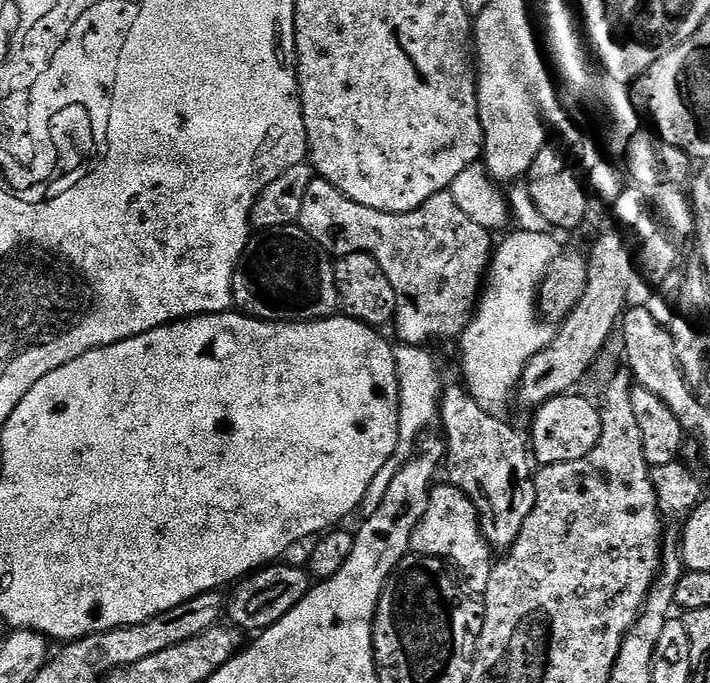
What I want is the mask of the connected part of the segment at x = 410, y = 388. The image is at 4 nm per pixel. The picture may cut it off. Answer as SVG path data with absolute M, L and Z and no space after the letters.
M400 344L395 349L396 369L398 370L398 386L400 387L400 441L396 447L396 454L393 465L381 477L376 488L368 492L366 502L369 507L377 508L382 506L382 498L386 490L390 490L390 482L394 480L394 474L400 472L400 468L407 464L414 455L412 447L416 439L427 430L433 423L440 419L440 402L442 399L442 379L436 364L432 361L431 351L424 348L415 348L409 344Z

